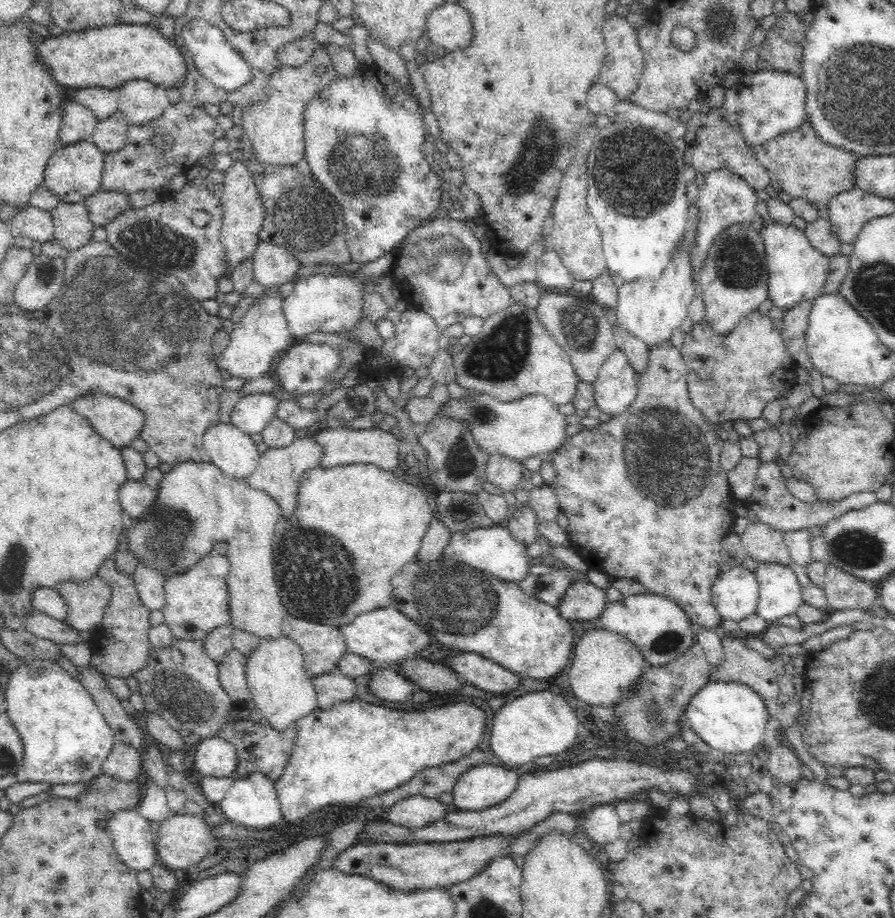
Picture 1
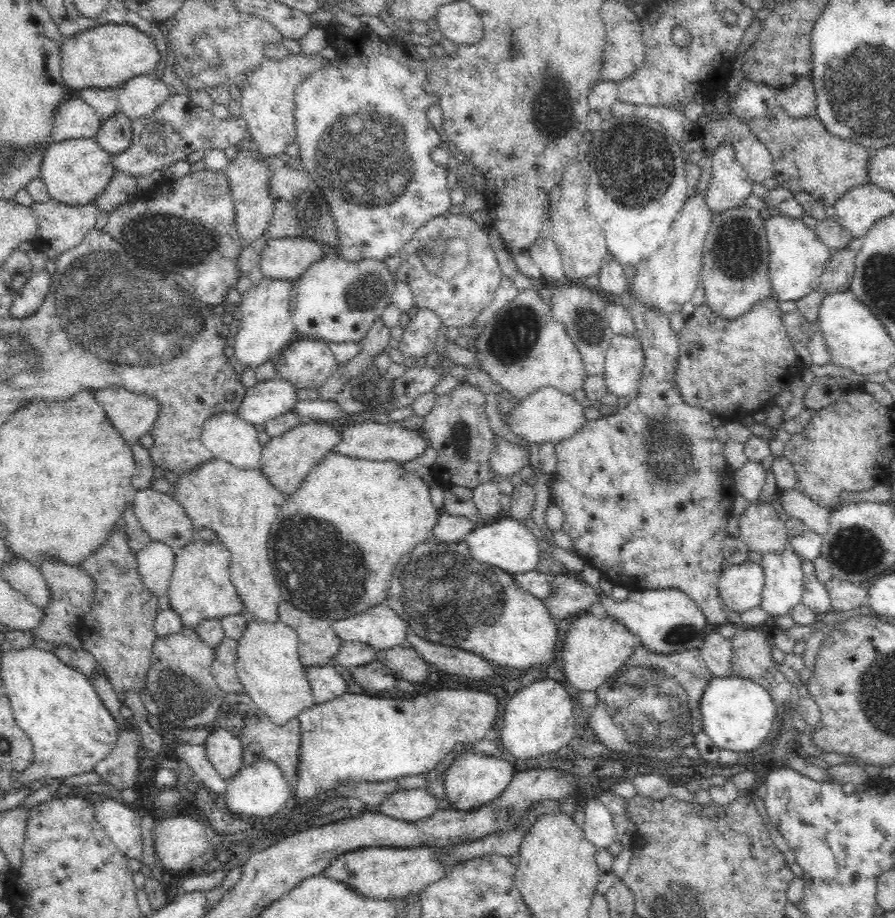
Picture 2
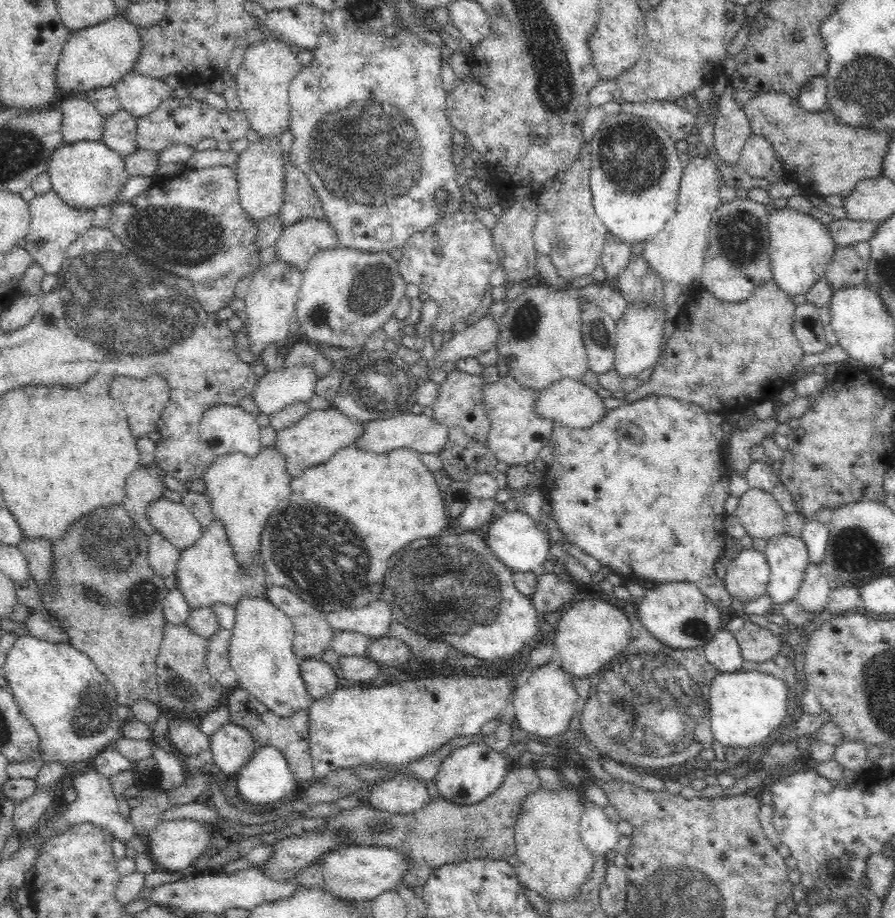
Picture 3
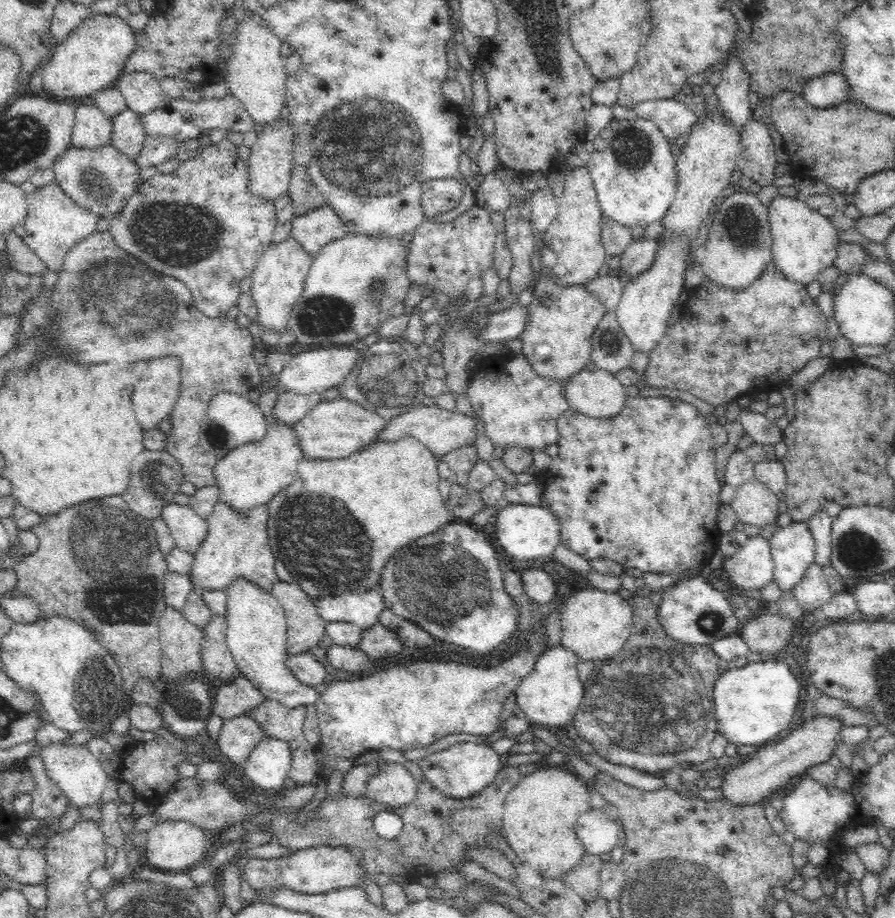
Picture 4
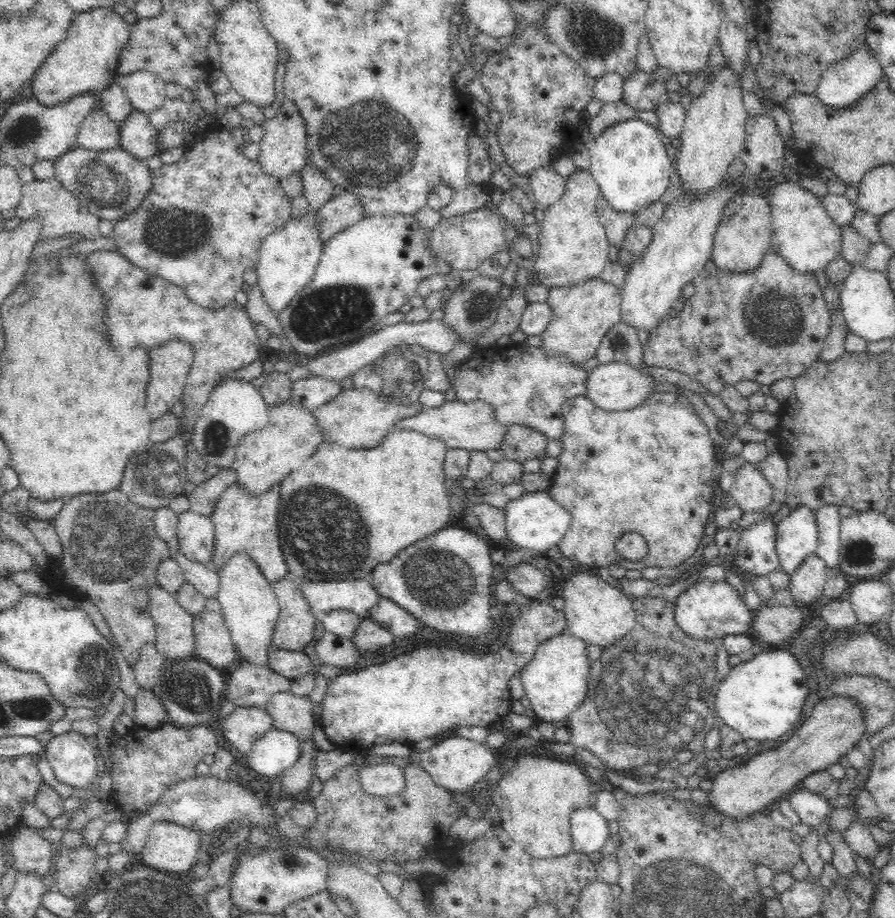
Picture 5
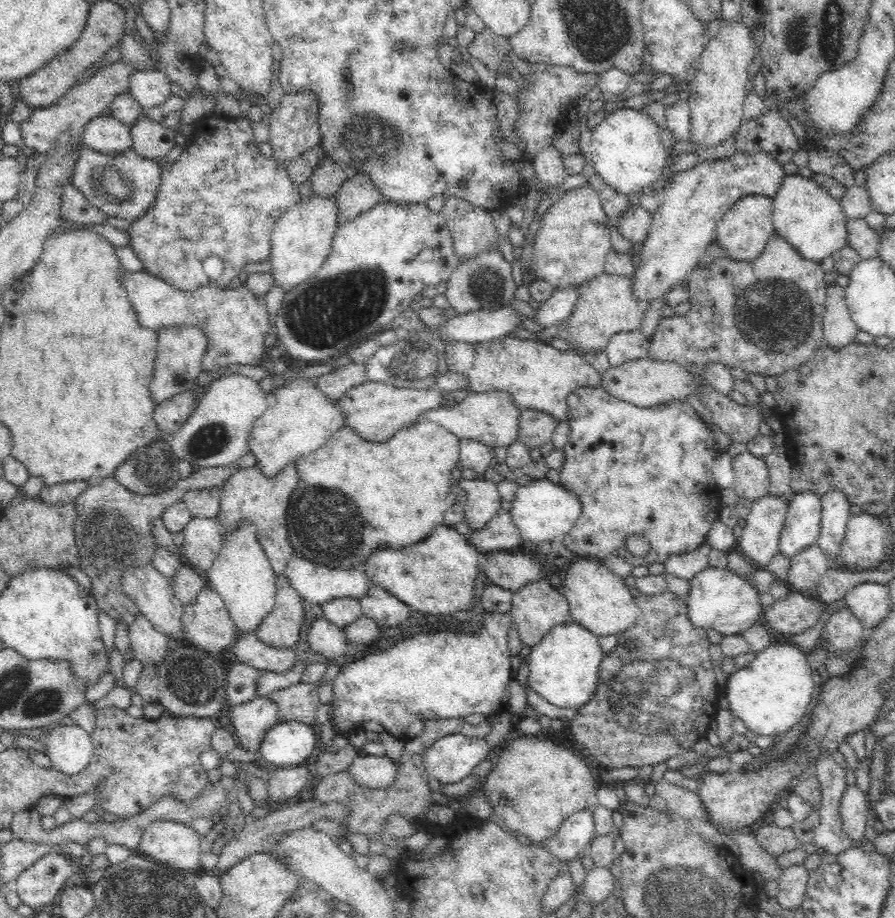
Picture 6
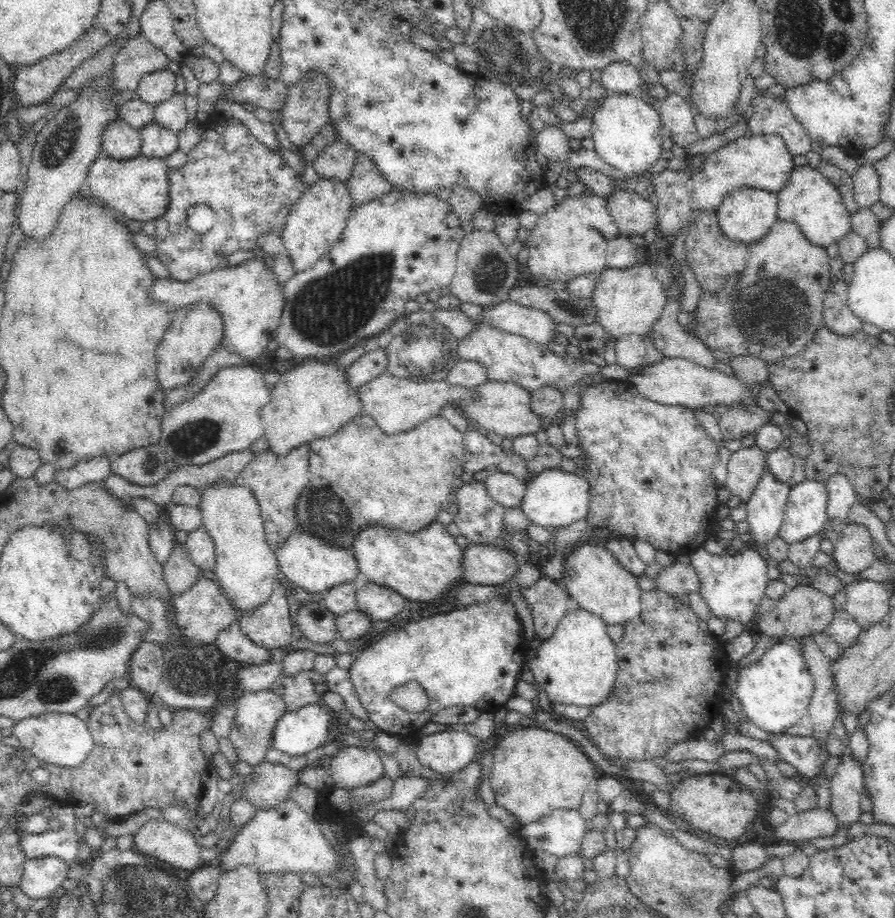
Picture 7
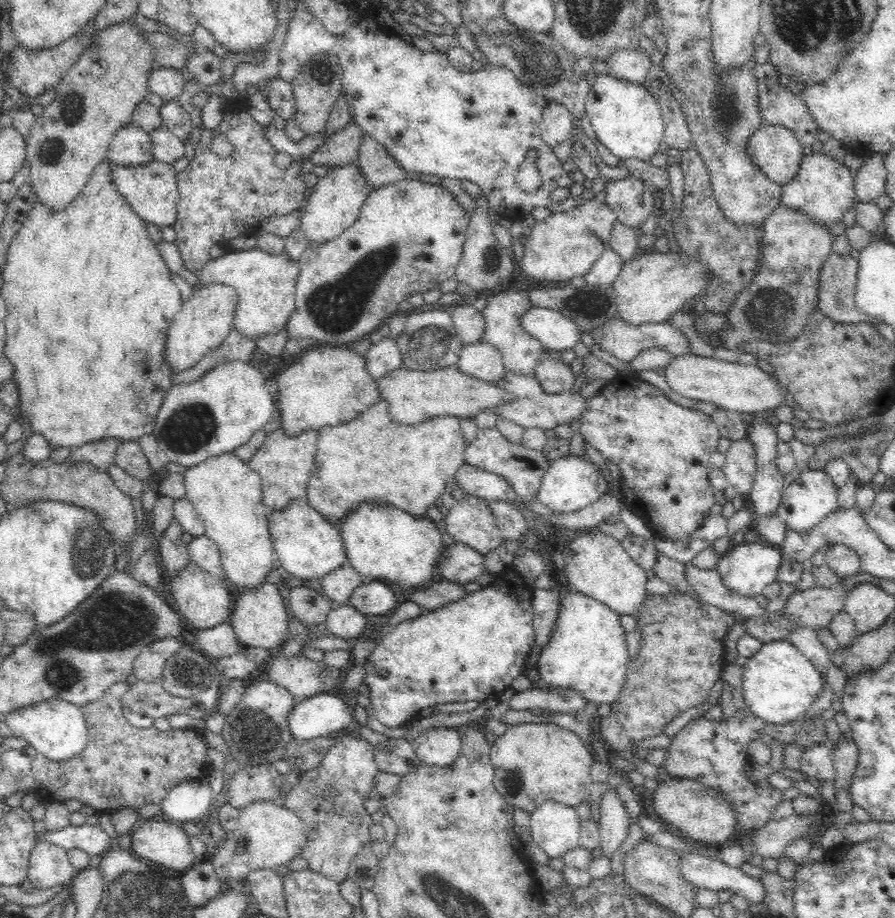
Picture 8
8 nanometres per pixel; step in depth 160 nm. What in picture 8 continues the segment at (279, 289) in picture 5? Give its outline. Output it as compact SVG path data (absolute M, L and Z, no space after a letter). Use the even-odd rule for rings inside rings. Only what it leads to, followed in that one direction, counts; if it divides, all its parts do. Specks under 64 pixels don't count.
M357 163L329 169L324 177L317 179L307 196L305 205L300 209L300 225L296 228L306 235L309 244L324 244L325 241L334 240L356 222L360 207L373 190L362 176Z

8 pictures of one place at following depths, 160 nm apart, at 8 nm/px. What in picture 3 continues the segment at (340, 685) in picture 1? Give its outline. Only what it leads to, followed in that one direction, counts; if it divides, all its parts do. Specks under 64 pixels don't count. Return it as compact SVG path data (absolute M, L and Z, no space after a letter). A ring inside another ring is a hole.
M298 658L298 664L304 684L315 700L334 692L339 687L336 673L321 659Z

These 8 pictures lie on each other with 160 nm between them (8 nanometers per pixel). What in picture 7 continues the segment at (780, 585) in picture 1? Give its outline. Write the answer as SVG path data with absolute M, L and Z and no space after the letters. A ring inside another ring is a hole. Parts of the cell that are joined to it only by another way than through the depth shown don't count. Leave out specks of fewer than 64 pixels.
M804 480L790 488L779 536L788 545L818 536L827 521L826 481Z

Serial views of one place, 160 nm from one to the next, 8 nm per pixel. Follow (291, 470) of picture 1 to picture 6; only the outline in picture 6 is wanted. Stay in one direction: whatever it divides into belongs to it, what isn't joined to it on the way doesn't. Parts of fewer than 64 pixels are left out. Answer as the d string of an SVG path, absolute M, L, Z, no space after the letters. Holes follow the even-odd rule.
M376 380L364 381L354 388L350 388L338 400L338 409L342 411L346 424L364 439L370 442L384 442L397 430L412 426L418 422L426 412L437 410L447 405L445 393L431 388L398 388L385 382Z

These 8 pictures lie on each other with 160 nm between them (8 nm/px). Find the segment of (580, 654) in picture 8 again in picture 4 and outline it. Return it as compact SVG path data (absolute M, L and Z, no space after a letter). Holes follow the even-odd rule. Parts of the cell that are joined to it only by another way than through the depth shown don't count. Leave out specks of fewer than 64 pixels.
M562 645L546 647L538 657L534 668L515 688L515 702L534 726L562 726L573 720L585 697L583 682L578 679L578 655Z

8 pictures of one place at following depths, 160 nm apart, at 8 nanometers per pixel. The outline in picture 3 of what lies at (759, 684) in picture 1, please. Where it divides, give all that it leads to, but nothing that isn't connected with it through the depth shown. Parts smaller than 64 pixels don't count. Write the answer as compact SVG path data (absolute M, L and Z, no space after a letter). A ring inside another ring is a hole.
M745 620L743 628L733 635L738 641L743 660L759 663L785 652L783 637L749 620Z

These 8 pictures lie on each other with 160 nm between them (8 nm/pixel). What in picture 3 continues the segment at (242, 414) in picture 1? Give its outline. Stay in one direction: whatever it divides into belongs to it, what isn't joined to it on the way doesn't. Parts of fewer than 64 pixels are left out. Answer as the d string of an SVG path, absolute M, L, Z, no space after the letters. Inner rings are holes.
M311 364L268 371L254 385L254 404L260 414L269 416L288 404L308 402L316 394L314 388L319 379Z

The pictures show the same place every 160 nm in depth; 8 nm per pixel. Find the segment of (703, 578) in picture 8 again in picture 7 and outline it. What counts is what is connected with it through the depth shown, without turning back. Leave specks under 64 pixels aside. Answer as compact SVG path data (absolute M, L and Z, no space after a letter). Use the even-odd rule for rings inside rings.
M674 561L654 579L655 588L672 597L699 591L699 578L693 565Z

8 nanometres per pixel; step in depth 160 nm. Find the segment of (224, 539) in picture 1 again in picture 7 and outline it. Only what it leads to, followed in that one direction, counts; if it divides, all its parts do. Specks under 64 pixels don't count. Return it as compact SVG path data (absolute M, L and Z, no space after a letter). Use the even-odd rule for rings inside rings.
M333 357L308 358L304 363L296 365L291 370L280 373L275 385L270 388L270 395L271 402L262 408L261 421L267 448L276 456L284 456L286 452L311 440L332 436L362 412L362 403L358 399L357 389L347 383L345 368L336 367Z

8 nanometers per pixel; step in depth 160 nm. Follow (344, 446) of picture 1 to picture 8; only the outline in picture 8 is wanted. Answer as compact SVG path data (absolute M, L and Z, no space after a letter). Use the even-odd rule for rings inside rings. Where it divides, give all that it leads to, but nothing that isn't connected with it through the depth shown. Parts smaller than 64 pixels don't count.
M508 372L495 384L508 391L513 400L506 406L492 408L492 412L525 429L541 428L542 430L548 430L559 424L570 423L574 419L580 420L582 412L586 412L586 408L588 408L588 399L582 398L580 391L564 390L564 392L558 392L558 395L546 395L534 373L526 376L525 374Z

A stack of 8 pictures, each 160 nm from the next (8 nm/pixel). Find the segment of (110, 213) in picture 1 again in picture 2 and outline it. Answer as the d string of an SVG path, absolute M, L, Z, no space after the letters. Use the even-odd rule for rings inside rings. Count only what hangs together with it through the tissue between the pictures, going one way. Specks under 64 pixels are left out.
M116 171L108 186L93 200L93 203L102 212L112 212L120 204L128 202L128 197L136 193L137 179L129 172Z

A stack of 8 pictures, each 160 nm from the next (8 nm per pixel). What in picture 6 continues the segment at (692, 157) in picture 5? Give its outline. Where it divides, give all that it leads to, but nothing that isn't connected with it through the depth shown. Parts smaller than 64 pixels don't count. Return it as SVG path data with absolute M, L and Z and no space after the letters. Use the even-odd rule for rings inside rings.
M740 18L734 22L723 20L721 27L713 28L714 34L710 42L701 52L696 76L683 86L690 94L689 141L692 142L693 152L722 144L736 134L744 118L742 106L748 93L746 82L750 78L747 72L754 59L754 39L750 29Z

